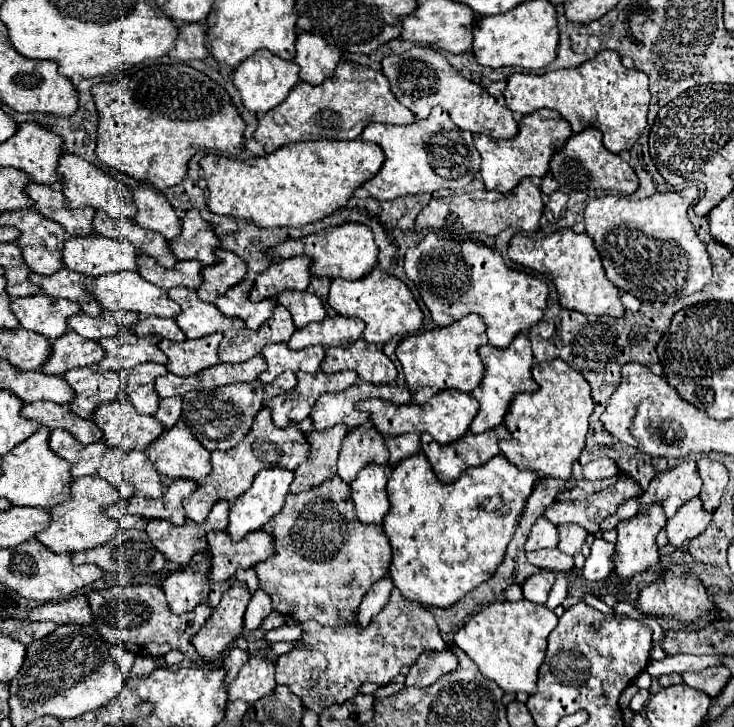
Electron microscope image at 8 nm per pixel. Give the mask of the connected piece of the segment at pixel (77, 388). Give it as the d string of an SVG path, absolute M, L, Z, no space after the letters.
M84 366L64 374L64 380L76 392L76 396L70 400L70 410L80 418L90 420L96 406L118 398L118 392L124 390L126 374L114 370L100 374Z

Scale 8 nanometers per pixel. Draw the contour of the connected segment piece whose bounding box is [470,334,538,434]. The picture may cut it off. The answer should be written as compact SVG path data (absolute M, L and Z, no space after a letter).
M518 334L510 342L510 346L504 350L490 346L490 344L484 344L478 348L478 354L480 354L482 364L484 364L484 378L478 384L478 388L474 388L470 392L480 402L480 410L470 424L470 430L474 434L486 432L488 428L496 428L498 424L502 424L504 414L508 412L508 402L512 400L512 396L520 394L520 392L534 392L538 388L538 384L532 380L532 374L530 374L530 368L534 364L534 356L532 356L530 340L526 334Z

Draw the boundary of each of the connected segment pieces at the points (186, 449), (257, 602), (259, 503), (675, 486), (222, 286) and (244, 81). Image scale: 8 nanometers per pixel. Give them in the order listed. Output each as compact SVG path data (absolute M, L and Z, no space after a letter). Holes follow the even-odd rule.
M178 420L172 428L164 430L152 446L146 448L154 468L170 478L188 478L204 480L208 476L208 456L206 448L200 448L200 442L188 432L188 428Z
M256 590L248 602L246 614L244 614L244 632L254 632L260 628L262 620L272 612L272 600L268 600L268 594L264 590Z
M266 468L260 470L252 482L252 488L248 488L248 492L240 494L236 500L232 500L230 504L230 514L228 514L228 526L226 532L232 540L242 540L248 532L258 530L260 524L266 524L272 516L276 516L276 512L280 512L280 508L284 506L284 498L288 494L288 486L294 480L294 474L290 470L284 468Z
M688 460L656 476L656 480L652 480L648 490L640 496L638 514L648 512L648 506L660 502L666 518L672 518L682 504L696 498L700 494L700 478L696 476L694 464L694 460Z
M222 250L218 254L218 262L202 268L202 286L196 290L202 302L214 302L228 288L240 284L246 276L246 262L232 252Z
M260 50L260 52L256 52L254 56L250 56L250 58L246 58L236 70L234 70L234 86L238 88L238 92L240 92L240 96L242 96L242 102L244 102L244 106L248 108L248 110L252 110L252 112L268 112L268 110L272 110L274 106L278 106L280 102L284 102L286 100L286 96L288 96L288 92L298 84L298 80L300 80L300 76L298 76L298 72L300 72L300 68L298 68L298 64L294 64L294 62L286 62L286 60L280 60L278 56L274 56L272 52L268 52L268 50ZM262 62L270 62L270 66L272 66L272 70L274 70L274 76L270 78L270 80L260 80L260 72L262 72Z

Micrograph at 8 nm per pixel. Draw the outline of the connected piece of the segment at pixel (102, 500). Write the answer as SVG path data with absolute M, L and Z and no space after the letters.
M74 478L70 482L70 498L64 500L62 504L56 504L50 508L50 526L46 530L42 530L36 536L36 540L42 542L54 554L60 554L60 552L72 554L72 552L80 552L80 550L88 550L98 544L104 544L116 534L118 522L104 516L102 506L116 504L120 500L122 498L120 498L118 490L114 490L106 480Z

